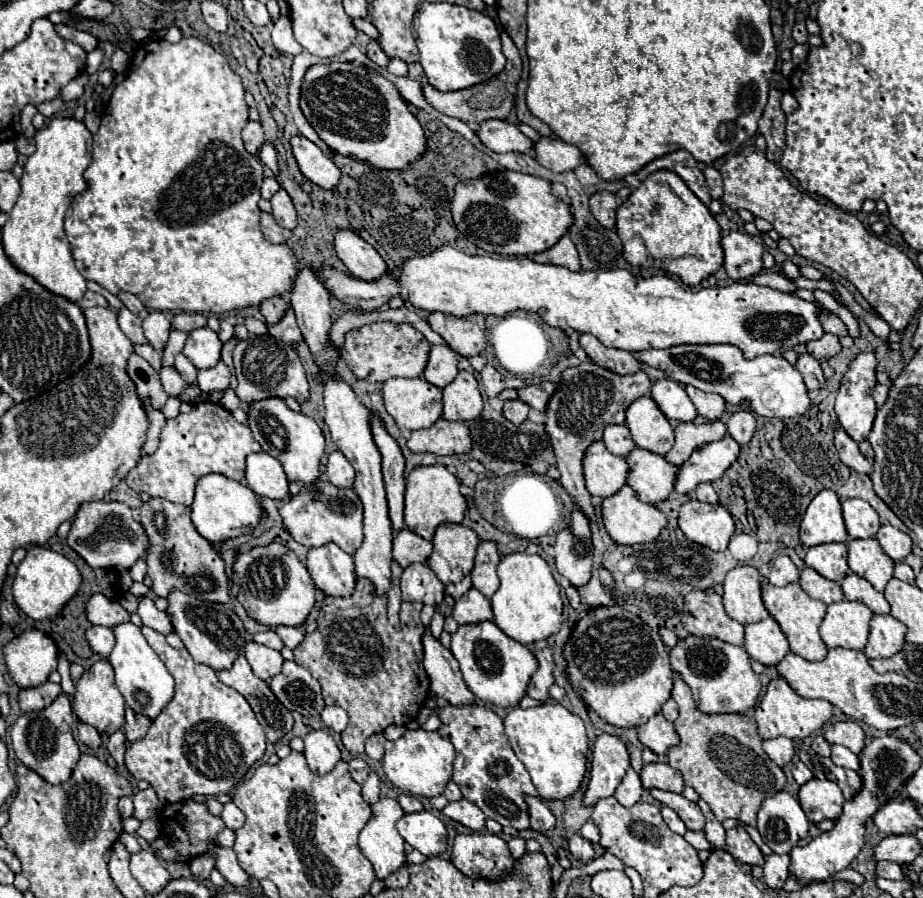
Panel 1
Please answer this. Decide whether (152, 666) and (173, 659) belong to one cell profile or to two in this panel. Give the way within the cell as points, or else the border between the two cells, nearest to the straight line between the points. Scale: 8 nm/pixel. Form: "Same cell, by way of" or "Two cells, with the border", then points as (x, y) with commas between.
Two cells, with the border (141, 629), (145, 640), (157, 653), (157, 656), (165, 664), (169, 674), (173, 676), (175, 681), (173, 699), (159, 714), (159, 717), (152, 721)

